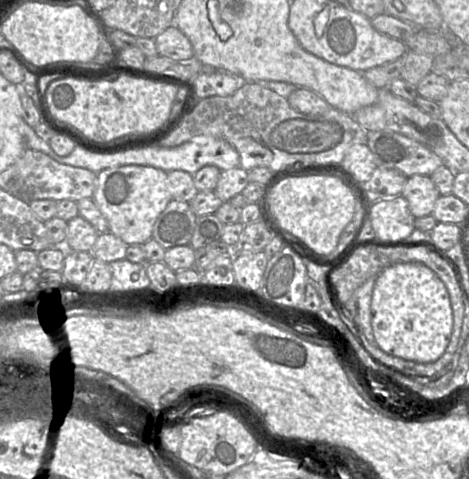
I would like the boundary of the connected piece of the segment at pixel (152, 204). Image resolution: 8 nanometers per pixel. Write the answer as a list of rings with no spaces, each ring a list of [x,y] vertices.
[[[125,165],[97,174],[93,200],[107,220],[109,232],[126,245],[143,245],[152,238],[153,226],[172,200],[167,172],[152,166]]]

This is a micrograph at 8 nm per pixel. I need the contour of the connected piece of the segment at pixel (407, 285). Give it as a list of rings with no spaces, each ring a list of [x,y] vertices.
[[[396,262],[376,278],[371,324],[375,341],[386,354],[415,363],[433,363],[442,357],[452,335],[453,313],[448,290],[423,263]]]

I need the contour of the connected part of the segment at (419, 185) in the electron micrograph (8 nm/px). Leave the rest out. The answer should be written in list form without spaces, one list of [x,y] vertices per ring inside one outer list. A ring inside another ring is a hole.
[[[416,174],[408,177],[401,195],[407,200],[415,218],[431,215],[441,195],[430,176]]]

